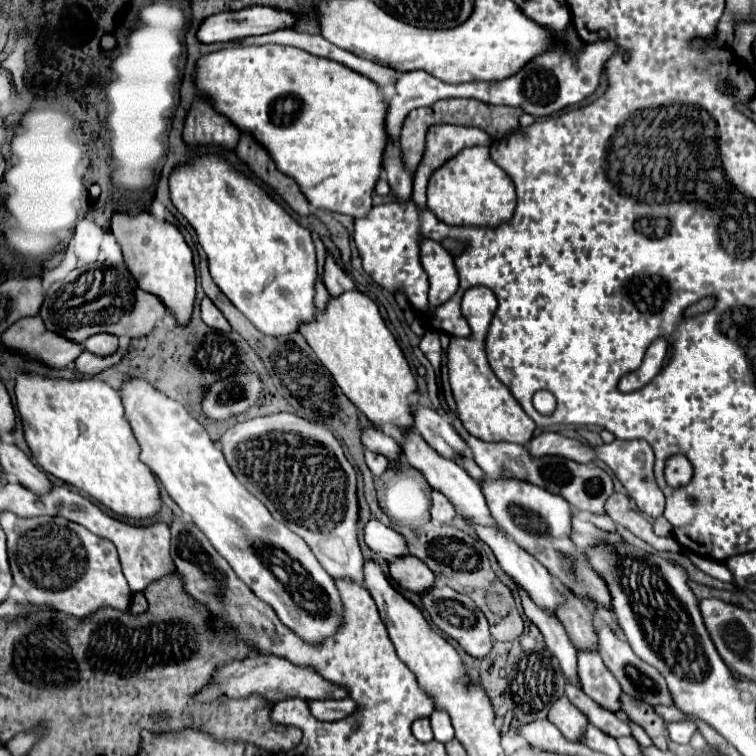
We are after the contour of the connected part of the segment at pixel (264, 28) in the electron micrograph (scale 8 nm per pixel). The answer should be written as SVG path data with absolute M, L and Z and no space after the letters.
M250 6L238 12L222 12L206 18L198 30L198 40L204 44L232 42L246 36L260 36L290 28L294 22L296 16L292 12L268 6Z

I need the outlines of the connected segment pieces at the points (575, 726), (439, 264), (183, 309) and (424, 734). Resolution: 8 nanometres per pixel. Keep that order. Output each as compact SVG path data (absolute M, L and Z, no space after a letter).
M562 696L556 700L548 712L548 720L568 738L568 740L578 740L588 724L588 718L566 698Z
M422 238L422 268L430 276L428 310L434 312L458 290L458 272L454 268L454 258L442 244L428 238Z
M146 210L138 212L136 216L114 212L110 228L122 248L124 262L130 274L136 278L138 286L146 292L156 294L166 304L166 308L174 312L178 324L188 322L196 296L196 274L192 250L188 248L180 230L166 220L156 220L154 214Z
M418 718L414 724L412 724L412 732L418 740L422 742L428 742L432 740L432 728L430 728L430 720L428 718Z

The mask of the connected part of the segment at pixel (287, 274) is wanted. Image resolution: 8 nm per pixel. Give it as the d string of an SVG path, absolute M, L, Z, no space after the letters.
M202 154L178 164L170 172L168 184L172 204L198 234L198 242L208 256L212 280L260 332L268 336L286 336L298 332L302 322L312 320L316 312L314 278L318 268L310 232L300 226L260 184L236 170L236 166L220 154Z

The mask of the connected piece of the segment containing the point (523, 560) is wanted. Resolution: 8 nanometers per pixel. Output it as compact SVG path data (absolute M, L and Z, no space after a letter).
M468 520L468 524L474 528L474 532L478 534L478 538L492 548L492 552L494 552L494 556L496 556L500 568L502 568L506 574L510 574L516 582L520 582L522 588L532 596L532 600L534 600L538 606L542 606L542 608L554 612L556 606L564 602L564 596L562 596L560 588L554 586L554 578L550 576L550 572L548 572L544 566L540 566L540 562L536 562L536 558L532 558L532 554L520 550L520 546L516 546L516 542L512 542L512 538L508 538L508 534L504 534L500 528L480 526L480 524L472 522L472 520Z

